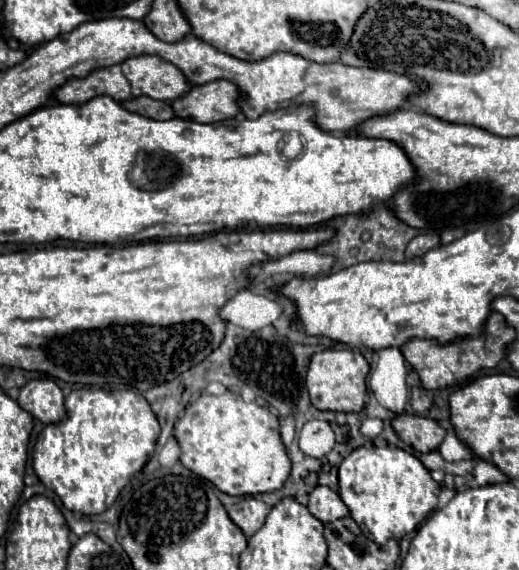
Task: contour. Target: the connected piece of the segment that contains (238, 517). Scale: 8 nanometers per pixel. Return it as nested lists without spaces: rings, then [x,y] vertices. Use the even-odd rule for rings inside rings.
[[[246,497],[238,503],[234,503],[228,509],[230,519],[244,531],[244,535],[254,535],[266,521],[268,505],[256,497]]]

